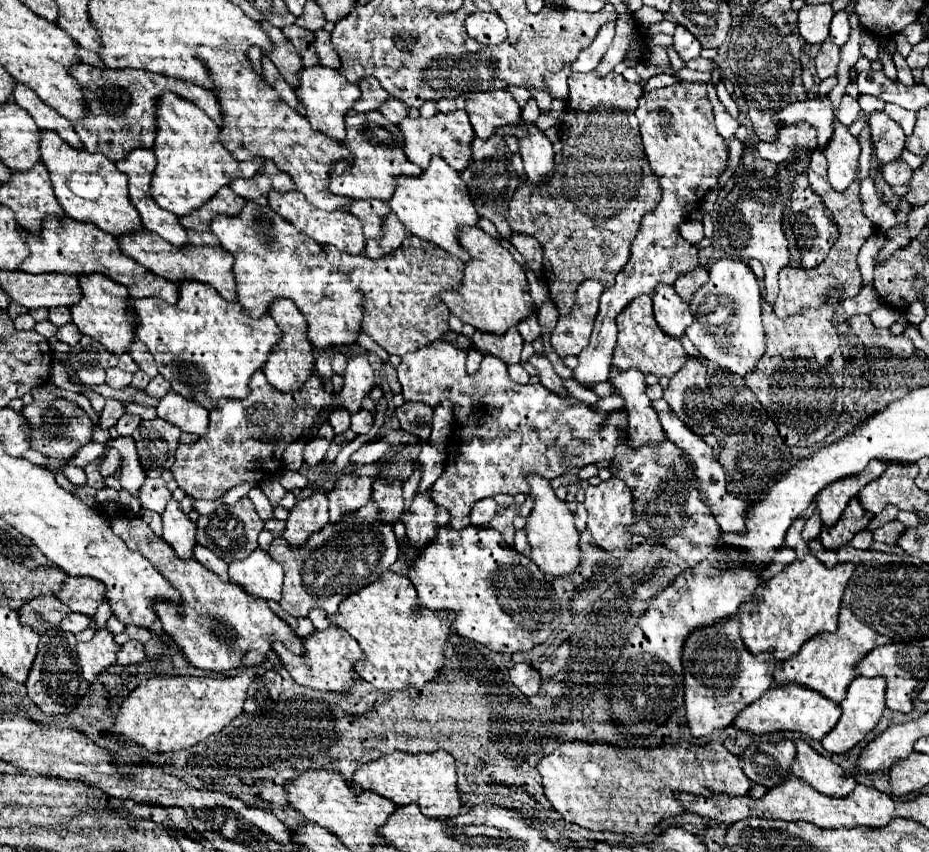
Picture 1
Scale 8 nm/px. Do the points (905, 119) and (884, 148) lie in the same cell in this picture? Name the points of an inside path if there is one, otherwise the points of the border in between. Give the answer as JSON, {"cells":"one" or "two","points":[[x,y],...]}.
{"cells":"two","points":[[884,112],[886,116],[889,116],[903,129],[906,136]]}

